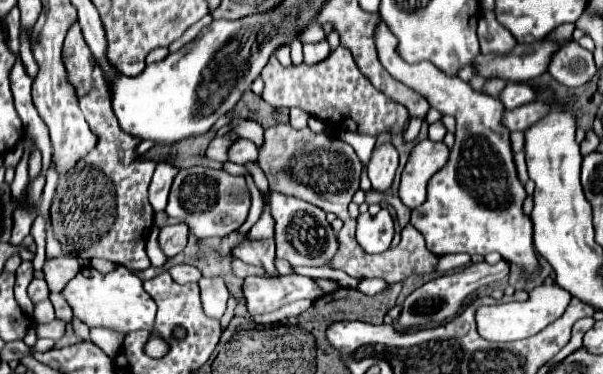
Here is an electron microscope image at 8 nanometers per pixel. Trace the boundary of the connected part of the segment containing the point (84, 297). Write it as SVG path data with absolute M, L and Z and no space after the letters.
M115 265L111 273L101 273L93 267L83 267L61 291L69 307L73 309L73 315L81 319L87 327L105 327L113 329L117 333L131 333L145 329L151 333L151 337L145 346L145 352L151 357L163 357L167 353L167 343L161 339L155 331L154 321L157 305L149 297L149 293L143 289L143 281L129 271L127 267Z

